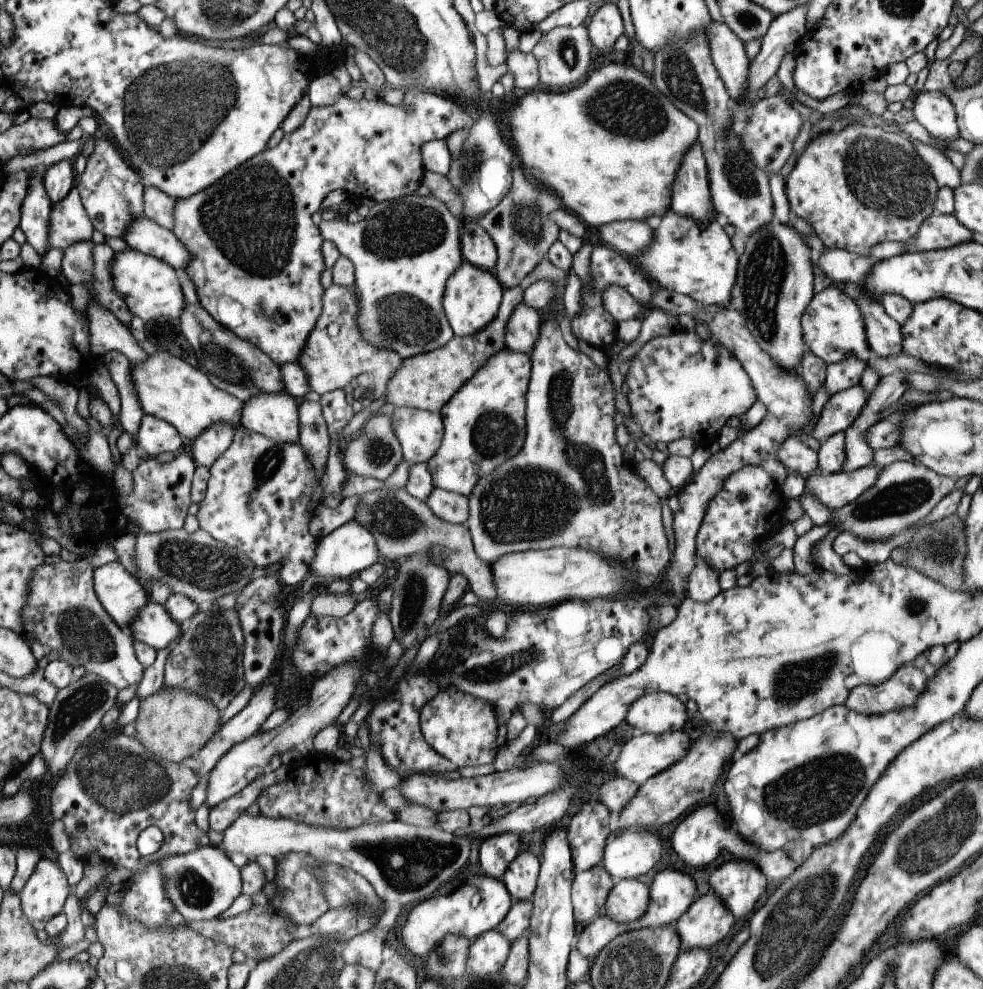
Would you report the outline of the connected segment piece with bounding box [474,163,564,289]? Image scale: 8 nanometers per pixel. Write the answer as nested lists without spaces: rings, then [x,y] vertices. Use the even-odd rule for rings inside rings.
[[[516,163],[513,165],[512,174],[513,181],[510,192],[506,193],[502,202],[484,216],[474,220],[486,230],[496,245],[498,258],[492,272],[505,289],[518,287],[520,282],[530,272],[533,273],[532,270],[536,270],[540,262],[547,256],[552,243],[558,240],[559,228],[558,224],[554,224],[546,216],[550,211],[564,208],[554,191],[548,187],[544,188],[542,184],[538,184],[534,180],[530,182],[526,178],[524,170]]]

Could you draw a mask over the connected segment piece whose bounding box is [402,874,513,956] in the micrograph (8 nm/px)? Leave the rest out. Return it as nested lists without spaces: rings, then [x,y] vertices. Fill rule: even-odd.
[[[482,874],[480,877],[471,876],[463,886],[454,890],[447,896],[439,896],[429,898],[420,903],[417,903],[412,910],[409,911],[406,918],[406,923],[402,927],[402,940],[406,944],[406,948],[416,954],[416,956],[428,956],[434,948],[444,940],[446,935],[454,934],[458,936],[466,936],[468,940],[473,941],[484,932],[488,932],[498,926],[506,918],[513,901],[509,890],[503,881],[492,876]]]

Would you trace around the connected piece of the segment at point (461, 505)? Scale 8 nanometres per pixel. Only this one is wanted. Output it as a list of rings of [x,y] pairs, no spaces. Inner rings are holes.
[[[434,487],[425,503],[440,520],[463,525],[468,522],[468,497],[462,494]]]

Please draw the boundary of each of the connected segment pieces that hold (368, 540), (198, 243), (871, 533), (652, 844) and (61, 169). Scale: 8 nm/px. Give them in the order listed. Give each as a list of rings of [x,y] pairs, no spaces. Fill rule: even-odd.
[[[352,519],[333,530],[329,535],[319,539],[318,548],[314,553],[314,560],[310,564],[310,574],[316,574],[320,578],[352,580],[359,572],[378,562],[380,556],[378,546],[376,546],[374,536],[370,534],[370,530],[362,524],[358,524],[358,520]]]
[[[421,89],[408,91],[408,96],[404,98],[404,106],[391,106],[386,102],[376,99],[367,100],[363,97],[361,100],[352,100],[345,93],[336,100],[336,104],[326,106],[326,108],[312,108],[304,120],[304,124],[292,132],[285,134],[281,142],[272,149],[263,150],[244,164],[210,184],[206,190],[190,196],[184,200],[175,200],[174,204],[174,228],[172,232],[176,238],[186,246],[190,252],[190,264],[186,266],[186,274],[190,277],[196,287],[198,302],[204,310],[218,321],[221,325],[229,328],[235,335],[241,339],[247,340],[259,348],[266,356],[269,356],[279,367],[286,362],[297,362],[298,356],[302,354],[302,348],[306,346],[306,340],[313,331],[316,321],[322,312],[322,296],[325,292],[320,278],[322,272],[326,269],[324,266],[324,257],[322,256],[322,244],[324,239],[320,234],[319,226],[312,221],[314,212],[322,211],[320,204],[324,197],[332,190],[343,190],[350,198],[372,198],[376,202],[387,201],[395,198],[412,194],[418,190],[420,182],[423,180],[426,171],[422,164],[422,155],[420,148],[422,144],[434,139],[446,139],[454,130],[464,130],[473,125],[475,119],[474,111],[463,106],[458,101],[448,98],[444,95],[433,93]]]
[[[894,462],[885,466],[878,474],[876,484],[866,490],[862,496],[858,496],[854,502],[832,510],[824,506],[812,492],[804,490],[799,502],[804,509],[804,514],[810,517],[816,526],[828,526],[833,524],[841,532],[852,532],[854,536],[862,540],[888,540],[892,536],[900,535],[912,530],[914,524],[926,519],[932,509],[946,496],[956,489],[957,479],[911,462]]]
[[[630,829],[612,836],[604,848],[602,866],[612,879],[637,879],[660,860],[662,844],[648,829]]]
[[[62,160],[43,168],[44,186],[52,205],[58,204],[62,198],[76,185],[76,172],[70,160]]]

